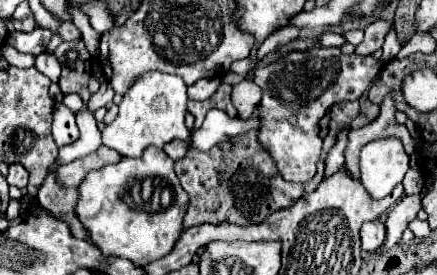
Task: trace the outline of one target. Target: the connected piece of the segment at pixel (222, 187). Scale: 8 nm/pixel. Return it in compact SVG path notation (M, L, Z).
M343 102L343 104L335 104L335 108L331 108L331 126L333 126L333 132L329 132L329 136L325 138L325 142L323 142L322 153L319 162L317 163L317 172L311 178L311 182L305 182L305 184L293 184L293 182L285 182L281 176L279 176L279 172L277 172L277 168L275 168L275 164L273 164L273 160L271 158L267 158L265 156L265 152L263 152L263 148L259 148L259 142L255 140L255 130L251 130L251 132L247 132L247 134L243 134L243 136L237 136L237 138L231 138L231 140L227 140L227 142L221 142L221 144L217 144L217 146L213 146L209 152L203 152L203 150L197 150L197 148L189 148L187 150L187 154L181 158L181 160L177 160L175 162L175 172L177 172L177 176L179 176L179 180L181 180L181 186L183 186L183 190L189 194L189 202L191 202L191 206L189 206L189 210L187 210L187 226L183 228L183 230L187 230L187 228L191 228L191 226L199 226L199 224L217 224L217 222L229 222L229 224L239 224L239 226L249 226L249 224L259 224L259 222L263 222L263 220L267 220L267 216L269 214L273 214L273 212L277 212L277 210L283 210L283 208L291 208L299 198L303 198L303 196L307 196L307 194L311 194L319 184L321 184L321 178L323 178L323 160L325 160L325 154L328 154L329 148L337 142L337 136L339 136L339 130L345 130L345 128L351 128L351 122L353 122L353 118L355 116L359 116L359 102Z

